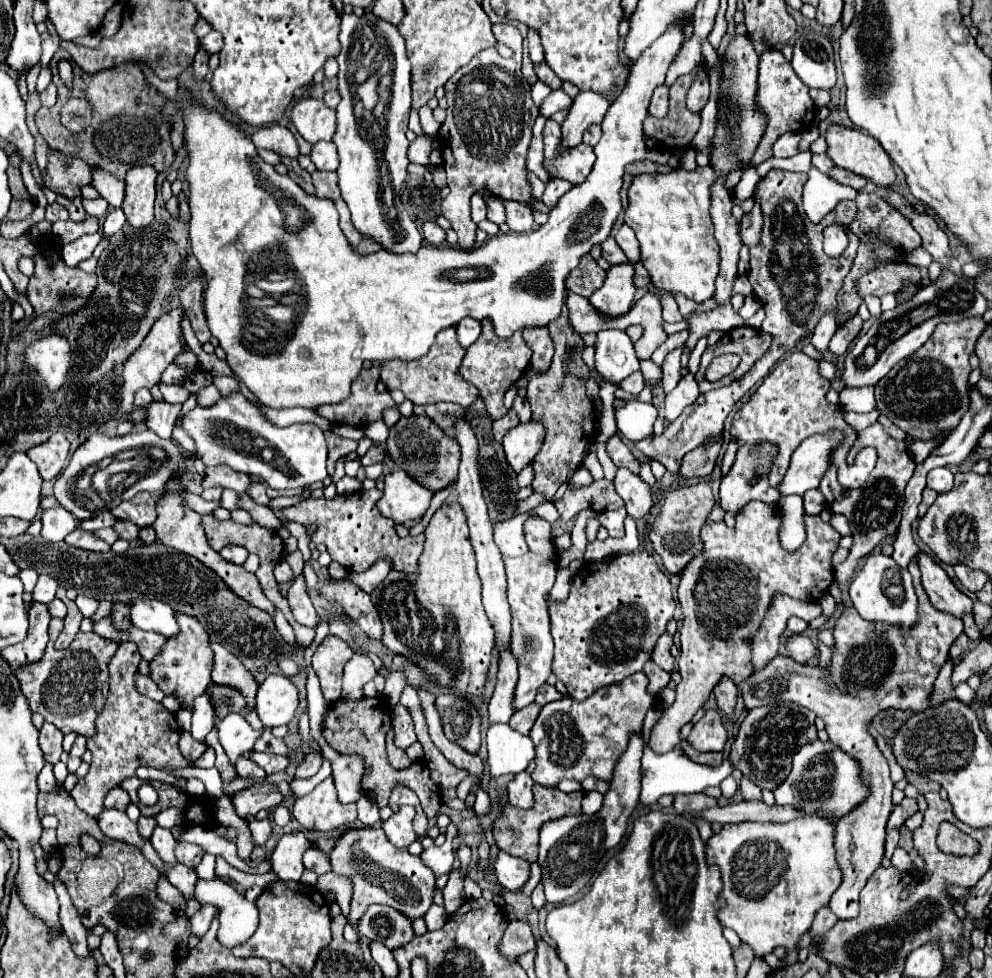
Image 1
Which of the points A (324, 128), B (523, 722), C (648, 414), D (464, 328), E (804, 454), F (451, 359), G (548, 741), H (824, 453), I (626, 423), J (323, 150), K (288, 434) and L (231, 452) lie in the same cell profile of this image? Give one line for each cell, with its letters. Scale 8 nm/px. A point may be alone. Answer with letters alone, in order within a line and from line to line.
A
B
C I
D
E H
F
G
J
K L

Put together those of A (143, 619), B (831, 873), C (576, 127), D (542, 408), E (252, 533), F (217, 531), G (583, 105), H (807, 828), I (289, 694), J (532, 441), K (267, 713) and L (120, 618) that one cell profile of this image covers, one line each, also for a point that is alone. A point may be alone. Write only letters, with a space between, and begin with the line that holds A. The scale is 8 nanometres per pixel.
A
B H
C G
D
E F
I K
J
L

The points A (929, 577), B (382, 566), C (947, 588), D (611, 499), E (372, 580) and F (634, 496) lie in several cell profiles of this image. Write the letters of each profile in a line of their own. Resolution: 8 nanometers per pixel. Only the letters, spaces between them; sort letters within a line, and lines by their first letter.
A C
B E
D
F

